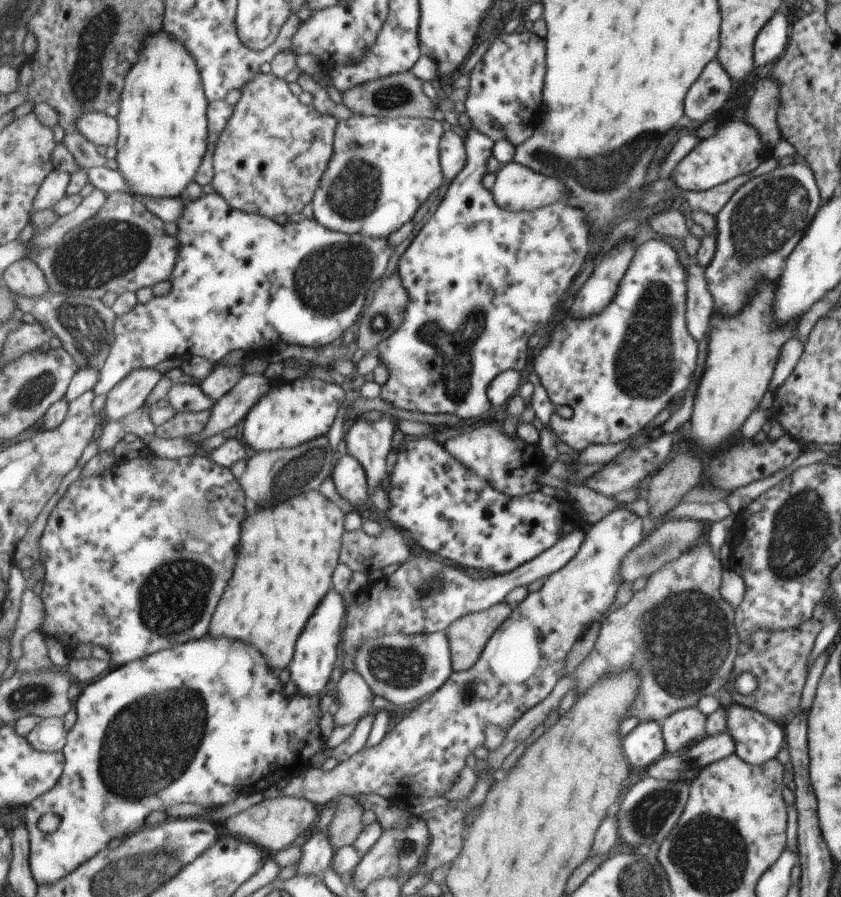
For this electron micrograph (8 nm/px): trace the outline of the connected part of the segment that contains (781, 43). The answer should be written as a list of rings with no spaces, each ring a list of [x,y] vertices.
[[[778,13],[757,31],[752,46],[752,59],[758,67],[765,62],[773,62],[779,54],[783,54],[788,44],[787,30],[789,24],[785,16]]]

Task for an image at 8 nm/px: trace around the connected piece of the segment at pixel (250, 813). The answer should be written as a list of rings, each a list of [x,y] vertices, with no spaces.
[[[279,796],[274,799],[264,799],[224,821],[230,834],[245,838],[255,843],[267,854],[274,855],[287,846],[290,847],[301,836],[302,831],[313,829],[313,824],[317,822],[319,814],[320,811],[317,812],[315,804],[305,798]]]

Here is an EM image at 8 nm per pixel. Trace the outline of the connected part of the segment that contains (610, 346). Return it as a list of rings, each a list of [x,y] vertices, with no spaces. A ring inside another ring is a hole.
[[[650,238],[635,249],[621,280],[618,282],[611,302],[609,302],[603,310],[588,317],[579,318],[572,317],[568,312],[554,327],[547,344],[535,354],[530,364],[529,371],[535,372],[539,384],[545,389],[547,398],[551,401],[553,412],[549,415],[548,424],[558,440],[561,440],[561,442],[564,442],[578,453],[589,445],[608,445],[627,440],[629,436],[633,436],[635,432],[639,432],[649,420],[653,420],[655,414],[659,414],[659,412],[671,402],[671,398],[673,398],[675,394],[683,392],[683,388],[689,386],[691,376],[693,376],[695,366],[697,366],[697,360],[695,360],[695,358],[697,358],[698,342],[693,340],[684,321],[685,292],[683,292],[683,280],[685,280],[685,274],[683,274],[683,272],[685,272],[685,270],[683,270],[683,266],[677,262],[677,256],[675,256],[673,248],[671,248],[667,242],[663,242],[663,240]],[[554,406],[567,406],[567,408],[571,408],[571,416],[569,416],[569,418],[561,418],[561,416],[554,411]]]

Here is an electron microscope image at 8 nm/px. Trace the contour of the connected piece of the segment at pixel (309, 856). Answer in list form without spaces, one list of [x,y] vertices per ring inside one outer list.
[[[329,827],[326,830],[315,830],[303,845],[304,855],[298,864],[297,874],[321,876],[329,868],[337,850],[332,843]]]

